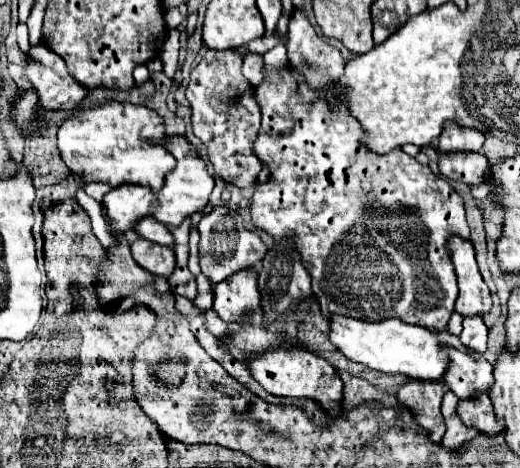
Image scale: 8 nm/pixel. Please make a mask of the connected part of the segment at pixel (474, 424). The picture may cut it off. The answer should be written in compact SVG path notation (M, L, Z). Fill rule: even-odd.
M476 398L476 400L460 400L458 406L458 416L468 428L476 428L480 434L486 436L496 436L502 432L502 424L494 416L494 408L490 398Z

